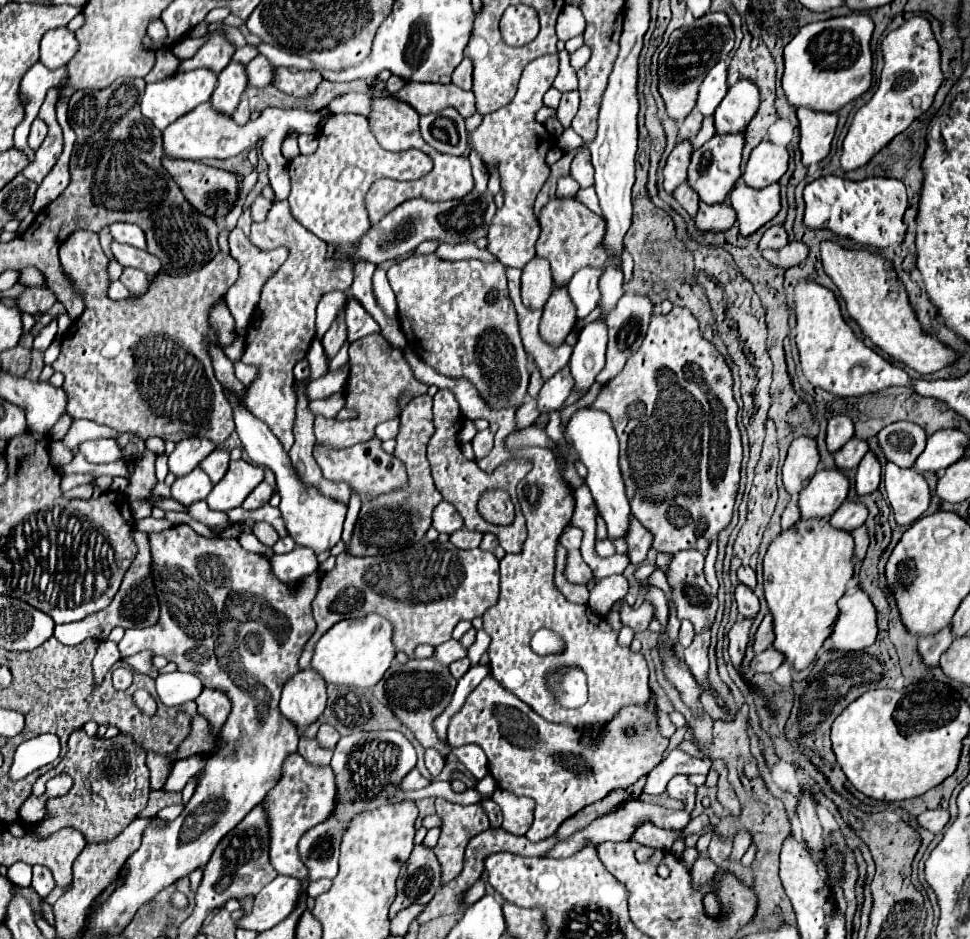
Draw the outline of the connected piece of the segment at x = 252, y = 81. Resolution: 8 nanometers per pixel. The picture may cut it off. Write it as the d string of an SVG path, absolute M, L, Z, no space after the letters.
M257 56L253 58L249 64L245 64L245 70L249 74L249 86L255 88L265 88L269 84L273 84L273 76L275 76L275 66L265 58L265 56Z

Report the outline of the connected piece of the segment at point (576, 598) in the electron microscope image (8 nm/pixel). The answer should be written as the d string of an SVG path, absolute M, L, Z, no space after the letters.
M563 546L557 548L557 558L555 558L555 584L557 588L565 594L565 598L569 602L579 602L579 604L587 604L589 600L589 590L583 584L571 584L565 578L565 558L567 558L567 550Z

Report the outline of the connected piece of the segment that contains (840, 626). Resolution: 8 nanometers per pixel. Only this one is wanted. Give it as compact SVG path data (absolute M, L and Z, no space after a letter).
M857 590L839 600L839 618L831 634L837 650L863 650L877 638L877 612L871 598Z

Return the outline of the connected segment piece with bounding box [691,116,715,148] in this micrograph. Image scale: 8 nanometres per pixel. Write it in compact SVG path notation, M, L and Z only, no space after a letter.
M707 116L705 120L703 120L703 126L701 126L701 130L699 130L699 134L695 136L695 140L691 140L693 142L693 148L701 148L711 136L715 134L715 124L713 124L713 116Z

